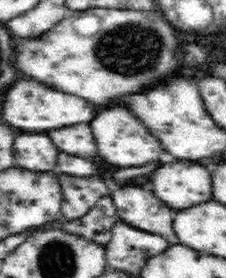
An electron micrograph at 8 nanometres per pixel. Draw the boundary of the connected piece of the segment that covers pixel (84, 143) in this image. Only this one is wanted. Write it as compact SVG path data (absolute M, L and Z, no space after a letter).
M78 124L78 126L72 126L72 128L52 130L50 136L60 150L64 150L72 156L80 156L80 158L98 156L96 138L94 138L90 124Z

